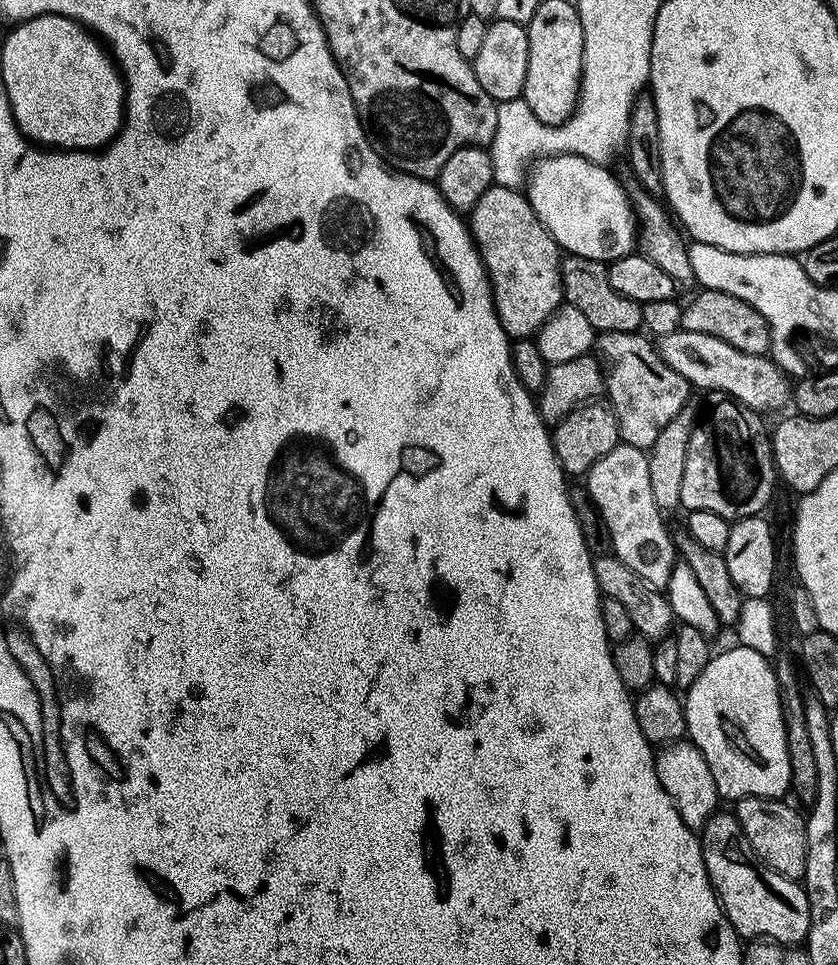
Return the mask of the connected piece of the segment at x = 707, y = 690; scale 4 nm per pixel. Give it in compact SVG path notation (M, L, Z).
M739 644L709 660L706 669L683 693L687 739L702 750L714 774L714 786L725 801L735 802L743 796L757 796L767 800L783 797L791 789L790 757L787 753L786 726L783 725L782 709L779 705L778 682L769 657Z

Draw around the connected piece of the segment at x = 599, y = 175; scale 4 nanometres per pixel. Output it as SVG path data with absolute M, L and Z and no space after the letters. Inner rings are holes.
M545 156L531 169L526 184L530 206L565 253L611 262L637 247L638 225L629 193L608 170L581 156Z

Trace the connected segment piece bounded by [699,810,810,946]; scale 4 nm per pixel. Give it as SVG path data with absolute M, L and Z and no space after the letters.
M731 811L713 812L699 837L706 874L737 934L741 938L767 938L785 946L803 945L810 930L810 906L803 887L772 868L758 866L735 815Z

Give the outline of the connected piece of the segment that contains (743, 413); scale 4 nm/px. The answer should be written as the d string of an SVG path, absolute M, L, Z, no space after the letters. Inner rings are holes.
M725 392L707 393L706 399L708 405L699 413L686 454L686 474L682 478L680 508L688 512L710 510L710 514L718 514L730 522L747 516L759 516L771 502L772 491L778 488L769 429L764 429L764 424L760 421L763 420L761 413L753 412L740 400L727 396Z

